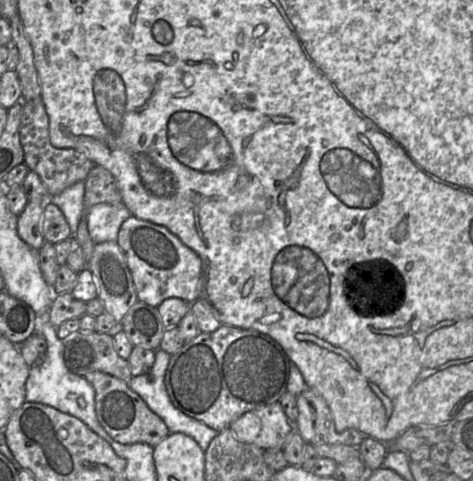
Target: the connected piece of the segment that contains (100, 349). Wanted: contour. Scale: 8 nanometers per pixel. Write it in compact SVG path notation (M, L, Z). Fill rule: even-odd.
M79 330L62 341L64 362L72 373L84 377L89 372L101 371L127 384L133 377L128 360L115 351L112 334Z

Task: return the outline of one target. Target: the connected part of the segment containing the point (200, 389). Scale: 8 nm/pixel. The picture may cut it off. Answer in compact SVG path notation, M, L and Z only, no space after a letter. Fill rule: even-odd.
M221 325L213 332L200 332L178 352L171 355L165 374L168 395L179 410L221 432L242 414L279 402L287 391L290 358L282 346L267 334L253 329Z

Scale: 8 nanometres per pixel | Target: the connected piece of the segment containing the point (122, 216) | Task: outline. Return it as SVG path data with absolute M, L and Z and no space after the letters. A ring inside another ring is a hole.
M100 203L88 211L88 232L95 244L117 241L122 223L132 214L123 204Z

